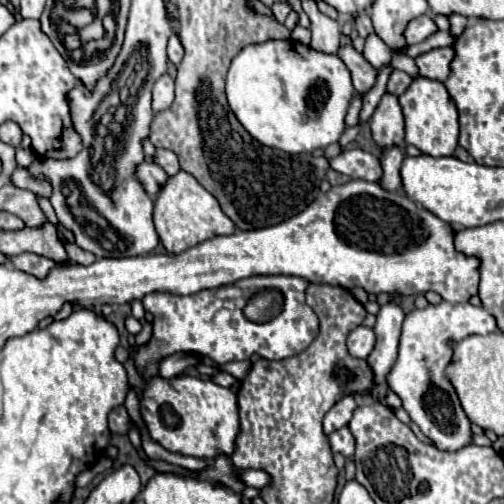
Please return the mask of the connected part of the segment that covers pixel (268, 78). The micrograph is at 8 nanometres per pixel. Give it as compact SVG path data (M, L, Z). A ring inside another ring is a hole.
M268 40L244 46L232 58L226 96L252 138L288 154L302 154L340 140L354 86L348 68L336 54L318 52L296 40Z

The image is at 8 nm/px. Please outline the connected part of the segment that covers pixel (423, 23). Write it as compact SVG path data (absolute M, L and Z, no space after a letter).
M418 16L414 18L406 28L404 28L404 38L406 38L406 44L412 46L412 44L418 44L422 40L426 40L430 34L434 34L438 28L436 24L432 22L430 16Z

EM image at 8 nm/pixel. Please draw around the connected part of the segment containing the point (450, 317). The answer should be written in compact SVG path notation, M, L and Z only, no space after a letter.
M442 300L440 304L428 304L422 310L412 310L406 314L400 334L398 358L392 364L386 382L392 392L402 400L402 408L410 414L412 422L436 444L440 450L458 450L470 444L470 420L466 418L456 390L446 376L446 368L452 362L454 346L474 334L492 334L496 332L496 318L482 306L450 304Z

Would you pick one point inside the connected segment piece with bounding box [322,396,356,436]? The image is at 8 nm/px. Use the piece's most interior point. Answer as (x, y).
(340, 415)

